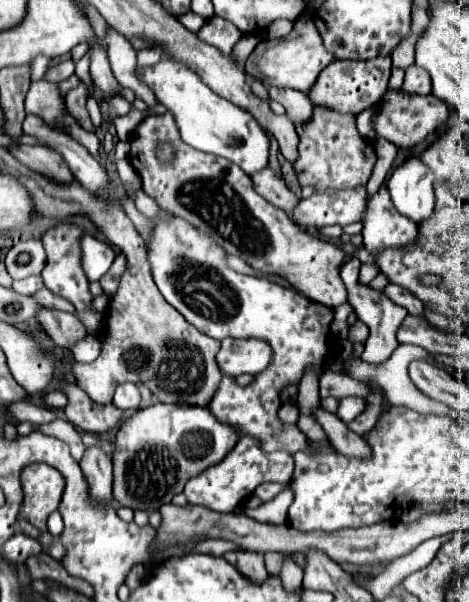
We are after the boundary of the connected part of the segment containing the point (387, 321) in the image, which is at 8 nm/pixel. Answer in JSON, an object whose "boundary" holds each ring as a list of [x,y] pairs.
{"boundary":[[[350,257],[350,259],[342,265],[342,269],[340,269],[340,277],[342,277],[342,281],[344,281],[346,289],[348,289],[348,303],[354,307],[358,319],[364,321],[364,323],[368,323],[368,327],[370,327],[370,337],[368,337],[366,343],[364,343],[364,353],[360,355],[360,359],[366,361],[366,363],[374,363],[374,365],[376,365],[376,363],[388,361],[390,355],[394,353],[394,349],[398,347],[396,331],[398,331],[400,323],[404,321],[404,317],[408,315],[408,311],[406,311],[404,307],[392,303],[390,299],[386,299],[380,291],[374,291],[374,289],[366,287],[366,285],[358,285],[356,279],[358,279],[358,269],[360,269],[360,265],[362,265],[362,263],[360,263],[358,257]]]}

